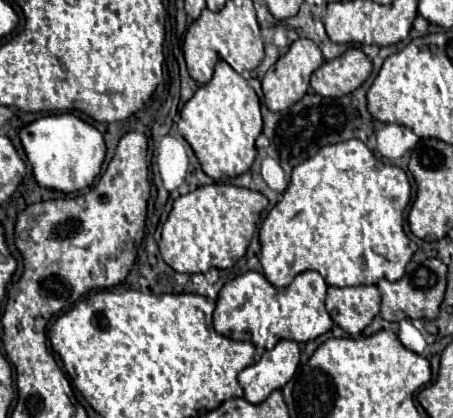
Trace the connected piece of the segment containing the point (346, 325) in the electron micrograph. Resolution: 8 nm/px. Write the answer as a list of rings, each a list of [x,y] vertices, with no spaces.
[[[353,286],[353,288],[327,288],[327,310],[337,326],[347,334],[357,336],[379,314],[381,294],[377,286]]]

